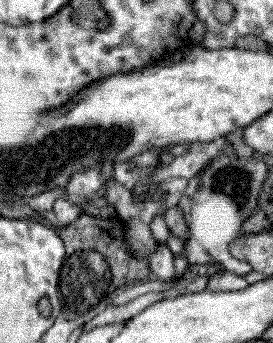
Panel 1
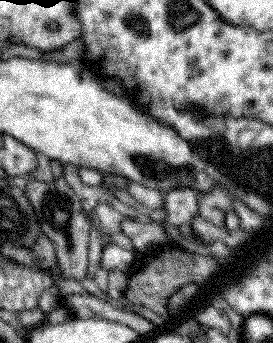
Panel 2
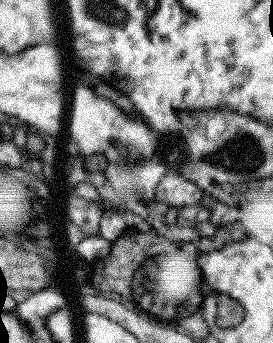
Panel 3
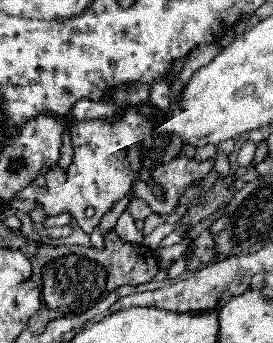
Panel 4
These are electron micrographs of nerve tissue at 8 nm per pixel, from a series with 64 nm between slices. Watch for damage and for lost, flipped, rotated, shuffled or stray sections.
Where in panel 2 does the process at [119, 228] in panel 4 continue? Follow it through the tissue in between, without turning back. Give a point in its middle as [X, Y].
[115, 257]

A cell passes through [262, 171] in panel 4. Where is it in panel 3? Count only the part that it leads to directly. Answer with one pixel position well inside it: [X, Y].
[8, 154]

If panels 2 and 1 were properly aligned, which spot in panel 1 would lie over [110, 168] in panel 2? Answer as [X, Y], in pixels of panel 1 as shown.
[166, 137]

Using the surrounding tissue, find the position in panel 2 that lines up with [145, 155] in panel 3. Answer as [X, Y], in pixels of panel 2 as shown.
[174, 172]

